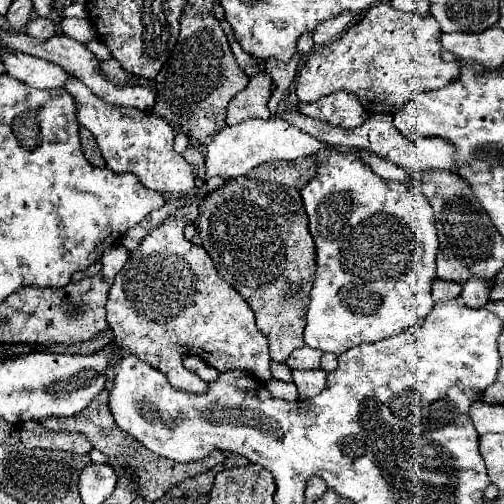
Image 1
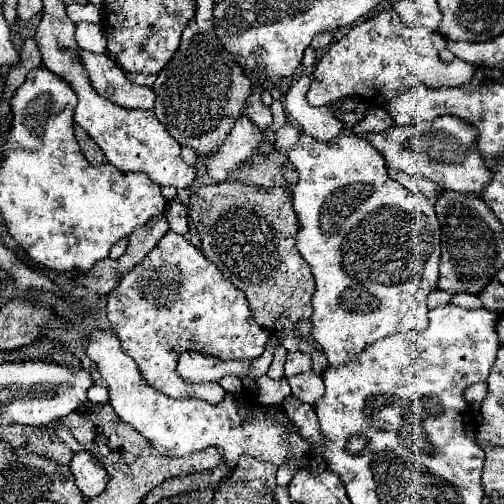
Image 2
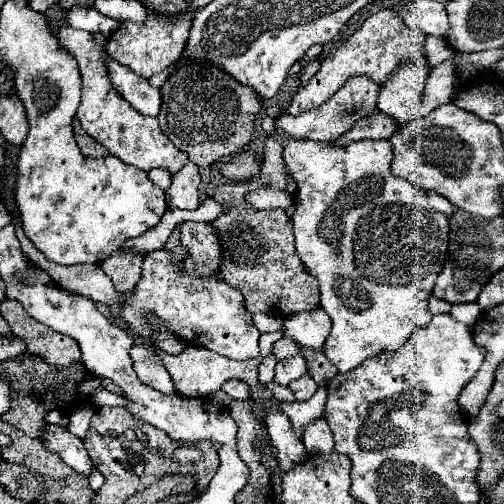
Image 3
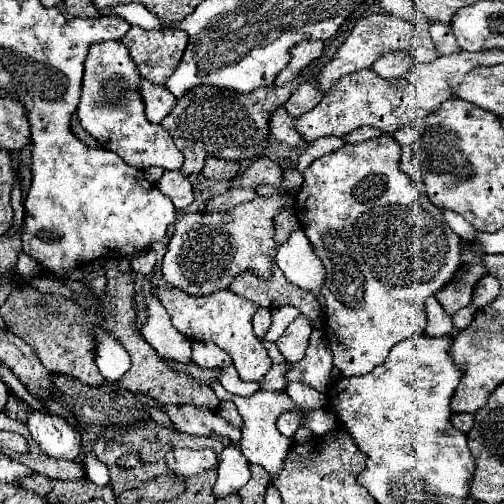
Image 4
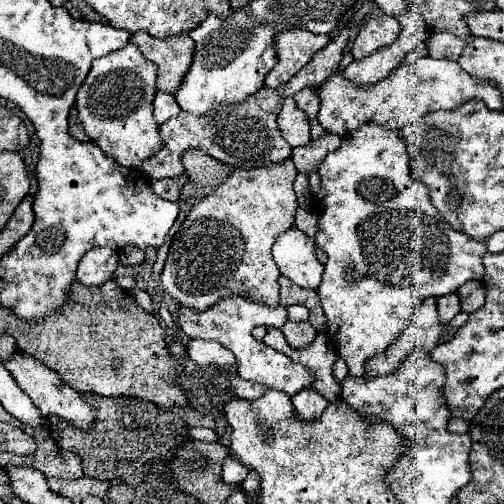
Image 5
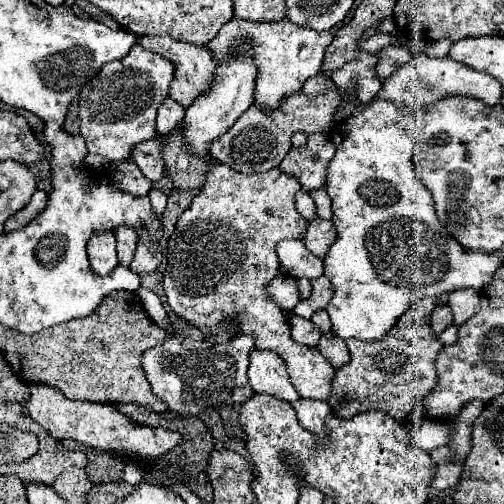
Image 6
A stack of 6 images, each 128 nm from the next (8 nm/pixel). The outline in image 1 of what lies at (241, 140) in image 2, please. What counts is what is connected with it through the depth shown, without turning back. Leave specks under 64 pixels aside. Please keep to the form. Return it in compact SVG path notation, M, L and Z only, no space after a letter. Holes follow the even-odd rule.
M268 118L268 120L244 120L234 126L226 126L220 130L212 142L206 146L206 180L220 176L224 180L232 180L238 176L248 174L252 168L272 162L272 160L296 160L304 156L312 156L316 150L320 150L324 142L316 140L314 136L308 136L306 132L300 132L300 128L288 124L280 118Z

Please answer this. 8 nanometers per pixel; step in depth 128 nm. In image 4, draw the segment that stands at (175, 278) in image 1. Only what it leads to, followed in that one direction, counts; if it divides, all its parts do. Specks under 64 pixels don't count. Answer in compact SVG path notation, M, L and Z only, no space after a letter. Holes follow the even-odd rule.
M144 250L144 252L138 252L136 256L132 256L130 264L132 264L134 272L150 274L150 272L152 272L152 268L154 268L154 252L148 252L148 250ZM158 288L156 296L168 310L170 320L178 332L186 334L190 340L216 342L222 346L234 358L236 370L244 382L258 382L272 368L272 360L262 340L258 340L252 332L252 318L258 310L258 304L248 302L230 290L220 290L210 296L188 296L186 292L172 288Z

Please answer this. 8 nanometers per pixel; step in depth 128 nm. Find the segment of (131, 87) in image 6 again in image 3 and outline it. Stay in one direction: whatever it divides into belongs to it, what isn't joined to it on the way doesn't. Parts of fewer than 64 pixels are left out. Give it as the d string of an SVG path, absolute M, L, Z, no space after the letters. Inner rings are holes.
M62 24L58 28L58 36L60 36L62 48L66 48L70 54L74 54L74 58L78 60L78 66L80 66L82 102L80 102L76 116L78 116L82 128L94 140L98 140L102 146L106 146L110 154L114 154L116 158L120 158L122 162L126 162L130 166L136 166L144 172L148 172L152 168L166 168L168 172L176 174L186 164L188 156L184 152L180 152L168 140L168 136L160 130L156 118L150 118L150 116L136 112L114 90L110 76L108 76L108 66L106 66L106 60L108 60L106 46L98 46L92 34L84 32L84 30L74 30L66 24Z

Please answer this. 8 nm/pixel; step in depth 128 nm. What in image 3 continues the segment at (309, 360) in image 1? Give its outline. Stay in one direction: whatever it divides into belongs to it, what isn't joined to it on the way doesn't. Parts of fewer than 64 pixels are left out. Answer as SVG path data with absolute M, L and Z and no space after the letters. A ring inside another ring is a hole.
M304 356L288 358L288 360L278 362L274 382L276 382L276 384L282 384L282 386L288 386L292 380L304 376L306 372L308 372L308 370L306 370L306 360L304 360Z

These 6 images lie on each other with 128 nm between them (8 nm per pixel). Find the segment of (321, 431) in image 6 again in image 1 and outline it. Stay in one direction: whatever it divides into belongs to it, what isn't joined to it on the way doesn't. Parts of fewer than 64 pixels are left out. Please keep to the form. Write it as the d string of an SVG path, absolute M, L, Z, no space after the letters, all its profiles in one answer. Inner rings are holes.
M292 370L292 382L298 388L298 398L310 400L324 388L326 372L324 370Z

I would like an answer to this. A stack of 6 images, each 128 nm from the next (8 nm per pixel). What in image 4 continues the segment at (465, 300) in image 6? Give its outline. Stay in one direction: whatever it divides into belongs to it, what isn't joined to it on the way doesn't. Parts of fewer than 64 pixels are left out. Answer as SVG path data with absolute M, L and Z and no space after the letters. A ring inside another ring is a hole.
M484 276L484 280L480 280L474 288L474 294L472 294L472 306L474 308L484 308L484 304L492 302L496 298L496 292L498 292L500 284L496 284L496 280L492 276Z

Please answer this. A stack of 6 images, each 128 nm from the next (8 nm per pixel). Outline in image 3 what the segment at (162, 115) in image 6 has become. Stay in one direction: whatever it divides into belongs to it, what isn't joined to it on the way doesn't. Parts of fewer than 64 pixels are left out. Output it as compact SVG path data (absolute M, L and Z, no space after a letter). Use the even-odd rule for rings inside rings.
M108 60L108 72L114 88L124 96L140 114L156 118L162 106L160 88L152 86L146 78L134 74L130 68L124 68L116 60Z

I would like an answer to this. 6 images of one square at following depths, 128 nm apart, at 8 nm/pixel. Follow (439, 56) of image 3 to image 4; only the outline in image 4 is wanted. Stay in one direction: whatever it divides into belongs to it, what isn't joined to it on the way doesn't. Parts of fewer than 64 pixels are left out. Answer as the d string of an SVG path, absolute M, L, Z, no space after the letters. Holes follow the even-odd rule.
M424 38L422 42L418 42L412 50L412 56L414 56L414 62L428 62L428 60L434 60L436 58L436 50L434 50L434 44L430 38Z

